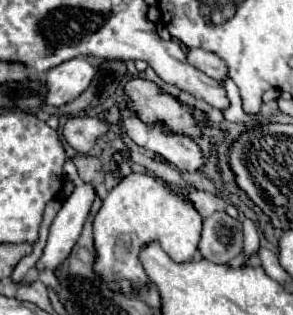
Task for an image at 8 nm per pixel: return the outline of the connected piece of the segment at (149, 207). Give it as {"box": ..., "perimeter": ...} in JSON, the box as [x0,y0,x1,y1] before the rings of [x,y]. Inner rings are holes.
{"box":[93,172,201,292],"perimeter":[[[131,172],[123,176],[113,190],[109,190],[93,220],[97,248],[95,272],[101,276],[103,284],[115,290],[133,292],[133,284],[149,284],[137,258],[139,250],[147,242],[157,240],[175,262],[191,260],[199,244],[201,220],[201,214],[187,196],[159,184],[147,172]]]}

